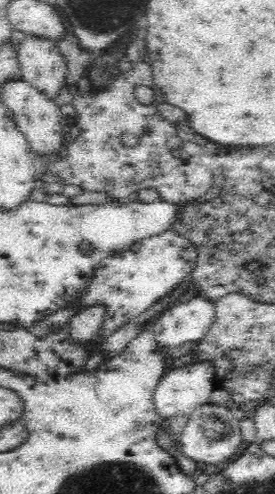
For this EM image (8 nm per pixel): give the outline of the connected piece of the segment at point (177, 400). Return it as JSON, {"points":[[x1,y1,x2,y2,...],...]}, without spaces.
{"points":[[185,359,186,362,176,364,174,370,166,370,162,380,154,388,154,410,162,417,165,423,169,418,178,415,189,415,198,405,214,401,219,398,214,388,214,367,208,362]]}

